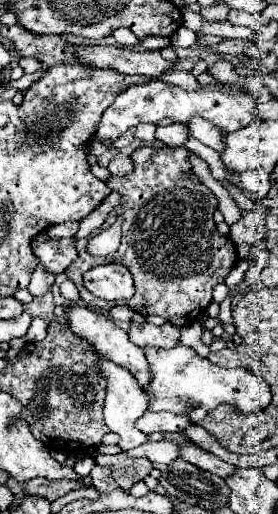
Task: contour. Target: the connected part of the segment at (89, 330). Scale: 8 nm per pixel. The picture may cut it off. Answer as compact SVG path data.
M72 305L72 307L66 307L68 311L68 319L70 319L70 329L76 333L76 335L82 335L84 339L88 339L102 355L106 355L108 359L112 359L114 363L126 367L142 387L148 387L150 385L150 367L146 363L146 355L140 347L136 347L134 343L130 343L128 339L128 333L124 329L120 329L116 323L112 323L110 319L106 319L102 313L96 313L96 311L90 311L88 307L82 307L82 305Z

